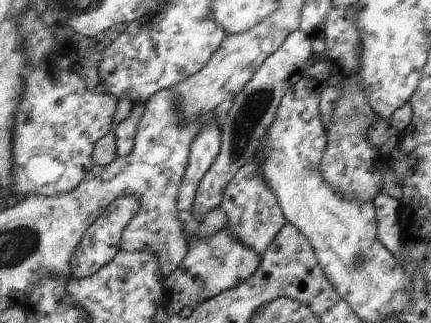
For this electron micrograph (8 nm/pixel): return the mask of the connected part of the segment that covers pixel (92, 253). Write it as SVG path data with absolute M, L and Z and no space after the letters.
M132 193L123 194L105 208L105 211L84 231L83 237L69 258L71 278L88 278L114 259L121 249L122 233L139 209L140 200Z

